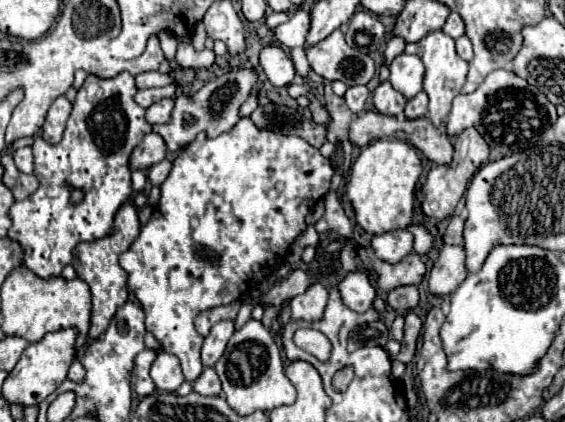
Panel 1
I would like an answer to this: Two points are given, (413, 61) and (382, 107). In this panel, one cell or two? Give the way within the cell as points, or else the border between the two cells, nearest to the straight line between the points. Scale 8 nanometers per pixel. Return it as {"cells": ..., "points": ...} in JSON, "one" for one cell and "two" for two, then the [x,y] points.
{"cells":"two","points":[[389,81],[391,81],[391,85],[397,91],[399,91],[400,94],[403,94],[408,100]]}

